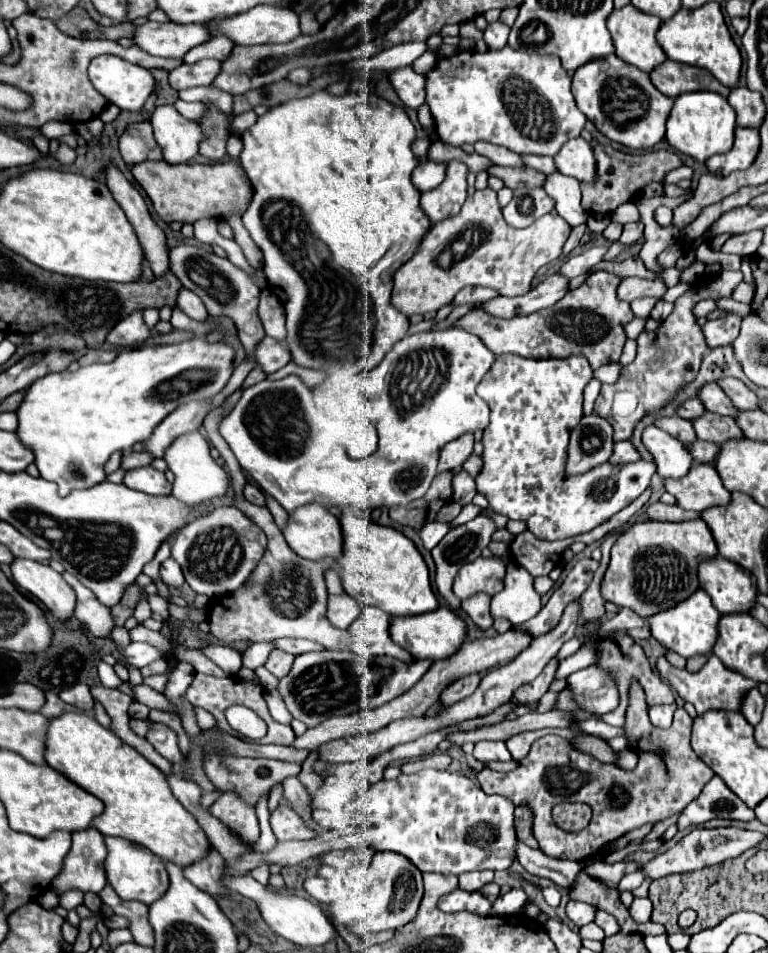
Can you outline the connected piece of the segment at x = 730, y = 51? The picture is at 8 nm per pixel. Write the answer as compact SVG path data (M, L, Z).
M708 3L708 5L702 5L700 9L682 7L678 15L662 23L662 27L656 33L656 39L672 61L708 69L722 85L730 89L738 87L740 73L742 73L742 55L738 45L732 41L728 27L724 25L724 15L718 3Z

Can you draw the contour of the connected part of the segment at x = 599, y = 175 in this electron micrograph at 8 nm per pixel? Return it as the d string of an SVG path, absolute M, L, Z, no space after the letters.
M598 145L594 149L596 157L596 181L580 183L582 207L588 213L612 213L620 203L630 201L640 193L640 189L652 181L662 181L662 175L670 169L682 165L680 157L670 151L652 151L644 155L628 155L612 149L610 145Z

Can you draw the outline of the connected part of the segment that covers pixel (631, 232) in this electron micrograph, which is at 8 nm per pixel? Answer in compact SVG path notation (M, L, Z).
M640 221L638 223L626 223L618 241L620 243L634 243L634 239L638 239L638 235L642 235L642 231L644 231L644 225Z

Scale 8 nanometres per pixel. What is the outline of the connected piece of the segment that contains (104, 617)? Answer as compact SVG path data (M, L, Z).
M67 571L63 573L63 577L76 593L74 611L76 619L80 623L84 623L90 629L90 633L96 637L110 635L110 629L114 627L114 621L110 617L110 609L104 607L102 603L98 603L98 599L94 599L94 595L82 583L78 583L77 577Z

